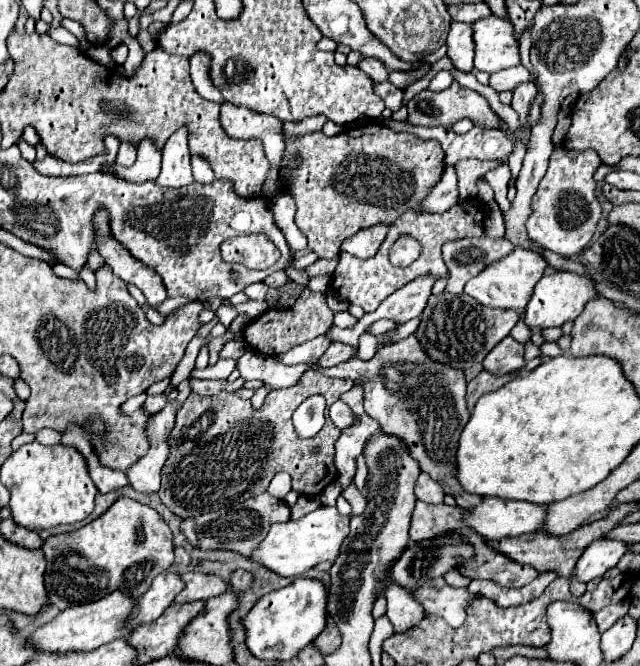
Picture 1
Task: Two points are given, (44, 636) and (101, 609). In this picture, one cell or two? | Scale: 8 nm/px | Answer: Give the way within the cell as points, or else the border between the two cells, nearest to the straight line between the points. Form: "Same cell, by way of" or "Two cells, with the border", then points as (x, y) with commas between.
Same cell, by way of (62, 629)

